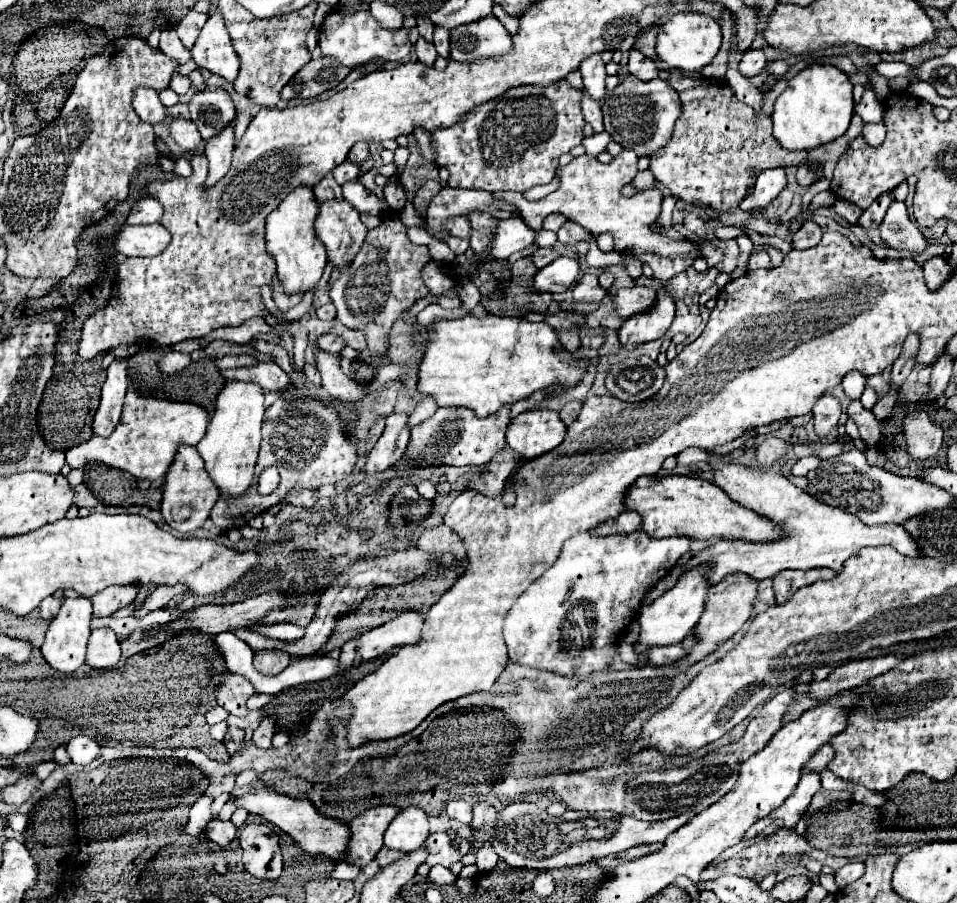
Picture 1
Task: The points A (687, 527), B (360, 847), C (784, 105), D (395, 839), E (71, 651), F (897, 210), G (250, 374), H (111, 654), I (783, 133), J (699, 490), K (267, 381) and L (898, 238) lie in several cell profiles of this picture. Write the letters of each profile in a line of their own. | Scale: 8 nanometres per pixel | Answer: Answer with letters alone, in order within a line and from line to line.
A J
B
C I
D
E
F L
G K
H

